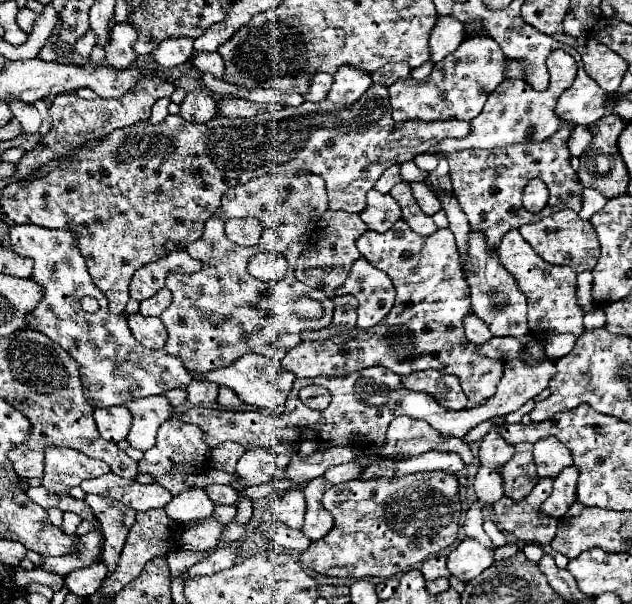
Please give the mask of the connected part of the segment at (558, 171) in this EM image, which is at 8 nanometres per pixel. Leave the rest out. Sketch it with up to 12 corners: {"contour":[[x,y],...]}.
{"contour":[[564,132],[448,158],[470,226],[496,248],[540,220],[522,190],[542,178],[550,212],[580,212]]}

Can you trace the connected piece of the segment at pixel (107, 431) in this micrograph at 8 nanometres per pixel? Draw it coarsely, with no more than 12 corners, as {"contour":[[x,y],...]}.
{"contour":[[126,406],[96,408],[100,436],[118,444],[128,436]]}

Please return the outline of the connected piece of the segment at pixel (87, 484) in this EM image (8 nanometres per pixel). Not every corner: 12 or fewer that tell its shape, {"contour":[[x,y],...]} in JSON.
{"contour":[[112,472],[84,480],[84,492],[114,498],[136,512],[164,508],[172,494]]}

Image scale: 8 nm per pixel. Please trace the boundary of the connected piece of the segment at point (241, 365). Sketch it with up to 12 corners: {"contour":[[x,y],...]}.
{"contour":[[258,354],[198,380],[228,386],[264,410],[284,404],[294,374]]}

